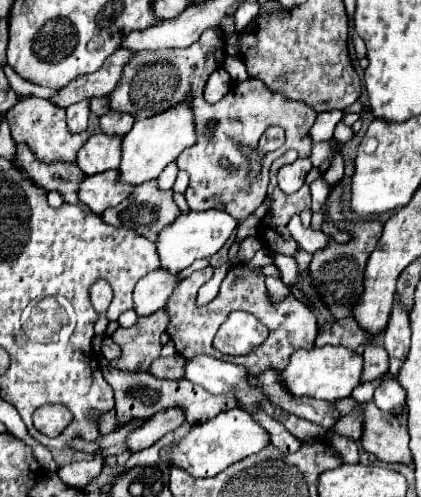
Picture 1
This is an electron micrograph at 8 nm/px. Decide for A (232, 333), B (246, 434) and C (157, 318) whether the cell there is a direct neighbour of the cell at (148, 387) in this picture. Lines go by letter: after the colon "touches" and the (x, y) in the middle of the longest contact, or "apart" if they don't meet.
A: apart
B: touches (215, 416)
C: touches (124, 370)

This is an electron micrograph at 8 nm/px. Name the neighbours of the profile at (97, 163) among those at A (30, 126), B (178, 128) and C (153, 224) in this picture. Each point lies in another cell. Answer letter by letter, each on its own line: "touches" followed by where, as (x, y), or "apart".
A: touches (80, 148)
B: touches (121, 152)
C: apart

